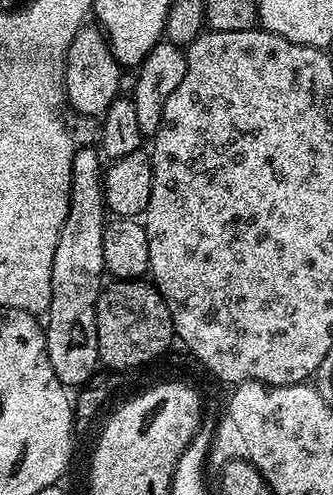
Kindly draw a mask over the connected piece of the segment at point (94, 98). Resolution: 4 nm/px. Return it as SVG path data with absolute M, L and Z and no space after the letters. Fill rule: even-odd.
M87 23L74 36L66 52L65 100L74 104L76 112L94 119L101 118L115 97L119 96L118 84L122 81L122 73L123 66L119 65L106 34L97 24Z

